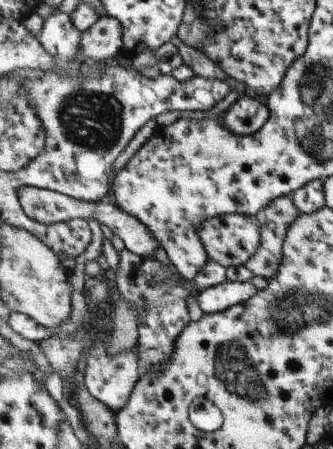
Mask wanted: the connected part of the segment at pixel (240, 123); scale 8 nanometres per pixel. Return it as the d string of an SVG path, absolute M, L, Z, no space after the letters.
M249 96L241 97L224 114L224 126L237 134L251 135L262 130L270 119L268 106L263 106L259 100Z

